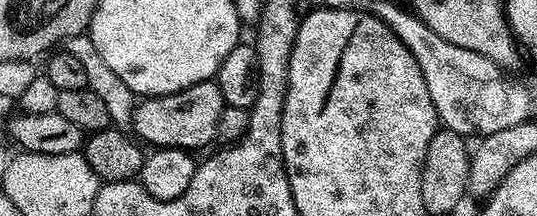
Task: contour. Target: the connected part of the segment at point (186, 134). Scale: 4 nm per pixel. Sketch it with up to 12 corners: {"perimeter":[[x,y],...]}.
{"perimeter":[[214,80],[140,100],[133,131],[148,146],[196,151],[216,140]]}

